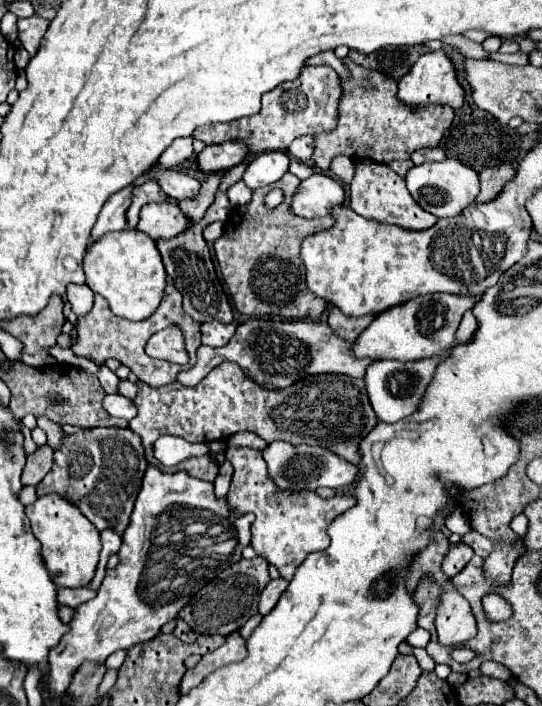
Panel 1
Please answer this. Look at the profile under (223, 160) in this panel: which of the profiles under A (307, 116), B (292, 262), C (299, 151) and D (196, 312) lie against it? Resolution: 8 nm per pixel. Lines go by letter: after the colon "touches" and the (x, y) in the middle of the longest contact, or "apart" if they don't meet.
A: touches (230, 141)
B: apart
C: apart
D: touches (234, 165)

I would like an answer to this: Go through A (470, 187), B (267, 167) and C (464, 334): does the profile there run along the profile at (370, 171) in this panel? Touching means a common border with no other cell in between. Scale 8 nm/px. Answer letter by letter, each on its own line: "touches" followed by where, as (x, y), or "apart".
A: touches (417, 202)
B: apart
C: apart

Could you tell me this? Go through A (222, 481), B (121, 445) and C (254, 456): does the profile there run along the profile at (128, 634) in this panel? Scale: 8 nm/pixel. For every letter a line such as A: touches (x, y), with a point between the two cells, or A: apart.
A: touches (214, 492)
B: touches (135, 500)
C: touches (241, 516)

